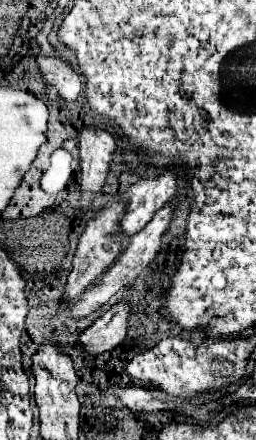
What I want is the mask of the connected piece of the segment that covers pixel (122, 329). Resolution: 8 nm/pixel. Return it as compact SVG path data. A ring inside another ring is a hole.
M121 301L113 305L105 315L95 319L85 331L81 331L77 343L89 355L101 355L115 349L123 335L127 335L127 303Z

